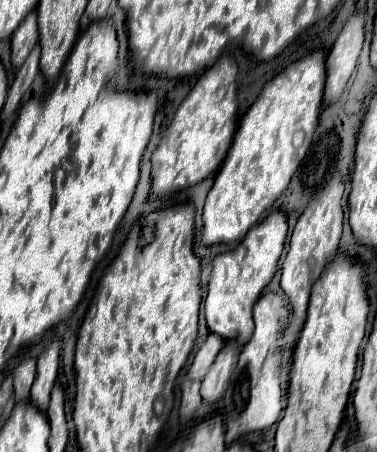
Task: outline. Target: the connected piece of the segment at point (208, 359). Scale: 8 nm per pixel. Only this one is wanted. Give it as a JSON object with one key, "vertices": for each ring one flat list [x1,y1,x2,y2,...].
{"vertices":[[209,333,207,341,203,343,203,347,197,351,197,355,195,355,195,359,193,359,187,375,191,379,199,379,201,381,207,375,211,363,215,361,215,357,217,357,217,353,221,349,223,349,223,339,219,335,215,335,215,333]]}

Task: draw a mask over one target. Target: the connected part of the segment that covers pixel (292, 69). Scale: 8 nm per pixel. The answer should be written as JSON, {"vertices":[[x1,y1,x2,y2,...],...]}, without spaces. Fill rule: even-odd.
{"vertices":[[313,51,291,63,281,75,273,77,263,87,257,101,243,115,225,163,207,195,203,209,203,245,243,239,251,225,261,219,261,213,269,209,287,189,317,127,323,99,323,79,325,53]]}

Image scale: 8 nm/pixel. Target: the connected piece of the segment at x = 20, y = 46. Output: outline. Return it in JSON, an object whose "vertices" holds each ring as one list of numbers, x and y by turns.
{"vertices":[[29,13,27,19,19,25,19,29,11,37,11,63,15,71,23,65,35,43,37,43,37,15]]}

